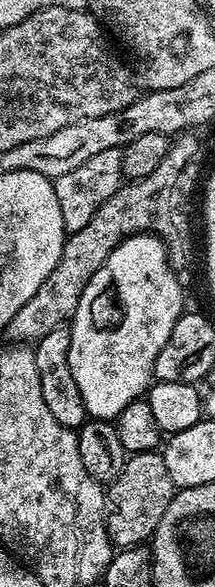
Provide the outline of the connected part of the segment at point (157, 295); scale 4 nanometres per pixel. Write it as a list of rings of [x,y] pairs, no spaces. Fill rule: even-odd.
[[[153,235],[129,236],[111,250],[107,262],[87,282],[68,325],[71,374],[83,394],[86,413],[94,420],[116,421],[123,406],[148,393],[154,383],[155,358],[167,346],[175,322],[187,308],[180,275],[169,262],[165,241]]]

